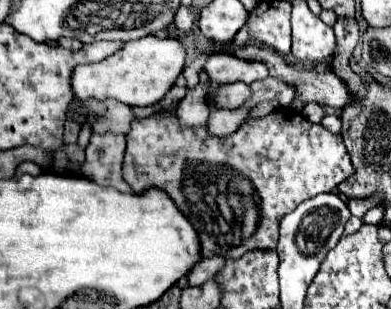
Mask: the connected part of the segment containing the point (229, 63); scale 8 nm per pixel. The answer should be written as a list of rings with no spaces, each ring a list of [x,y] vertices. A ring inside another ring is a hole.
[[[215,53],[209,55],[205,63],[205,73],[209,75],[211,83],[227,85],[227,83],[247,83],[269,77],[269,69],[259,61],[245,61],[229,53]]]

